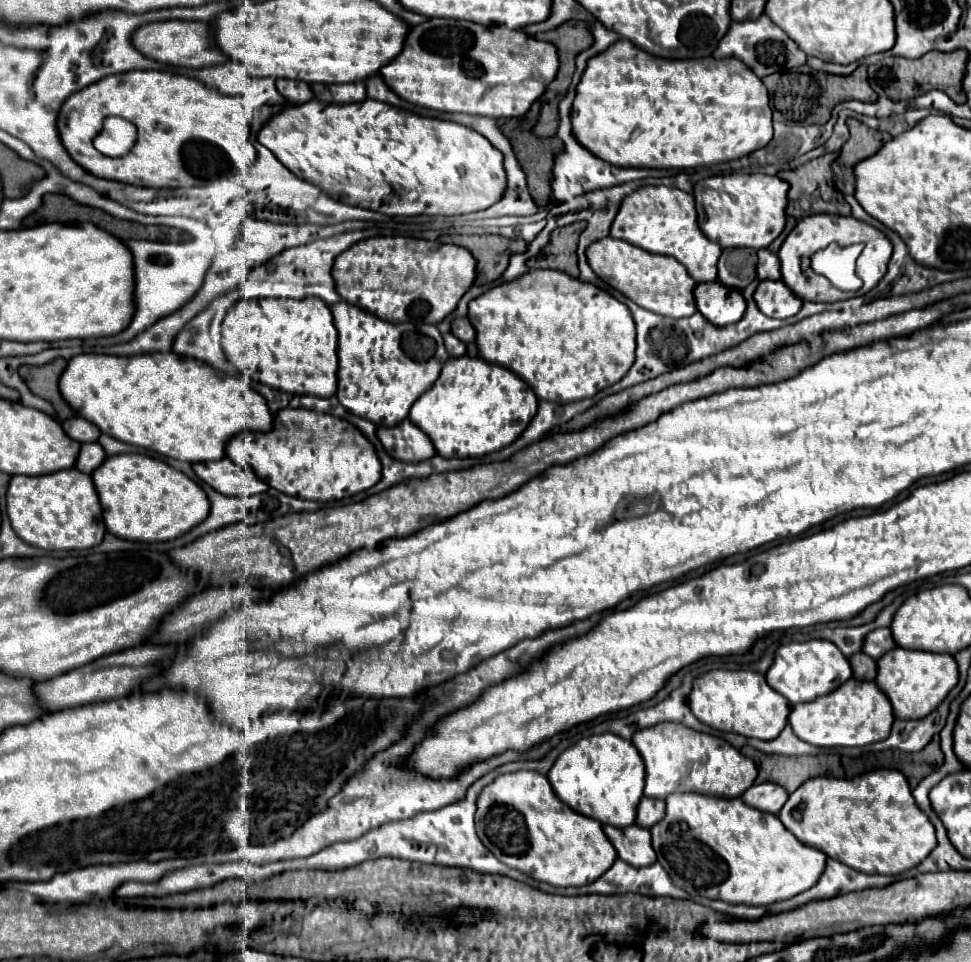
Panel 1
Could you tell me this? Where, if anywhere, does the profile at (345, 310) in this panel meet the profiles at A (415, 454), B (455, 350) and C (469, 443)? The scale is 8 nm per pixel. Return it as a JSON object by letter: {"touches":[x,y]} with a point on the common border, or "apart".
{"A":{"touches":[394,425]},"B":{"touches":[445,346]},"C":{"touches":[427,388]}}

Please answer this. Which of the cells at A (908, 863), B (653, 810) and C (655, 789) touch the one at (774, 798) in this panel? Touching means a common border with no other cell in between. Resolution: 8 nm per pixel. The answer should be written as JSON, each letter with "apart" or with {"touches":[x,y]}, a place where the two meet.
{"A":{"touches":[783,804]},"B":"apart","C":{"touches":[746,790]}}

